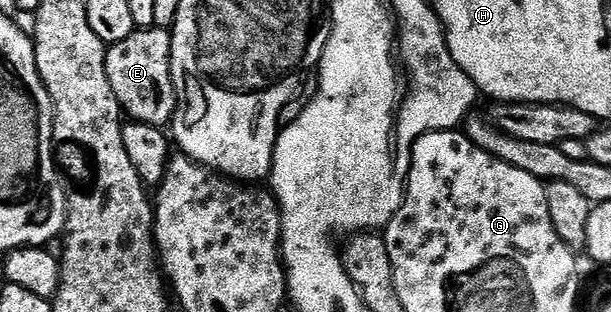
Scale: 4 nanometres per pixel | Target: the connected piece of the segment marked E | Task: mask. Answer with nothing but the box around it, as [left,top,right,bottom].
[106,27,176,128]

